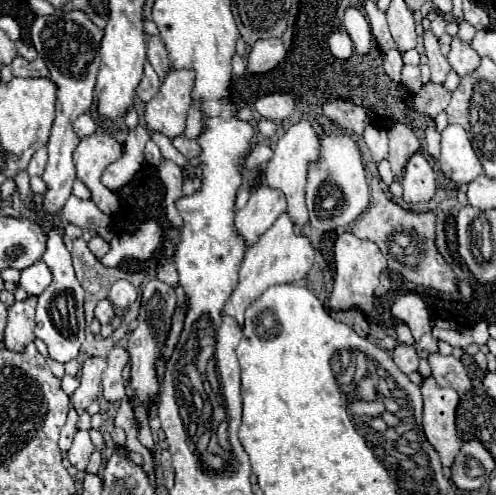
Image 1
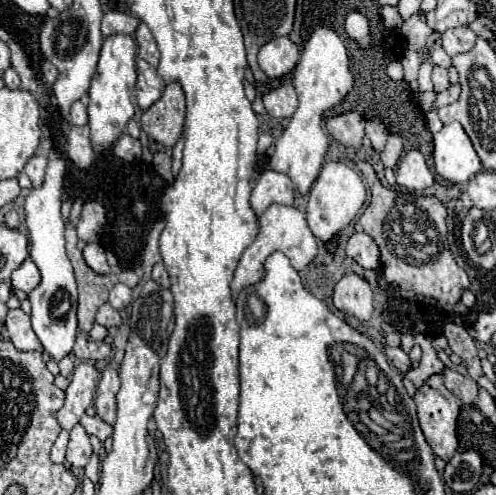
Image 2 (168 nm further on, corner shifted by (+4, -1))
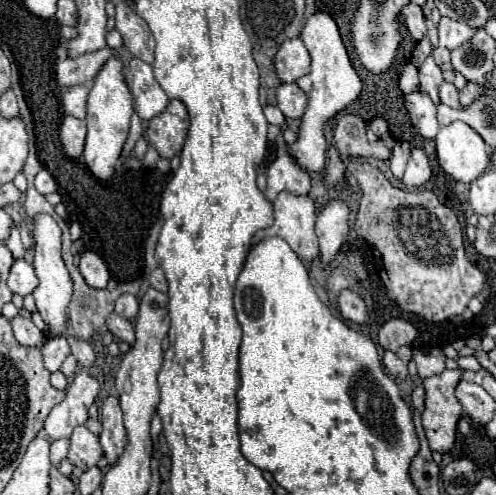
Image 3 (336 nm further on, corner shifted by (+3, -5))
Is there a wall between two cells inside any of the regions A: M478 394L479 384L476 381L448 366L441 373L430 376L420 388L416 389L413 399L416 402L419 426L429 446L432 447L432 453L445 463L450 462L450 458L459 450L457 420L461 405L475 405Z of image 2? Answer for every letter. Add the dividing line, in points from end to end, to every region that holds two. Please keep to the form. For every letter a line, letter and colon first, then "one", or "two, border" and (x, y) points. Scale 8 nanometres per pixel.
A: two, border (441, 373), (443, 383), (462, 403)

